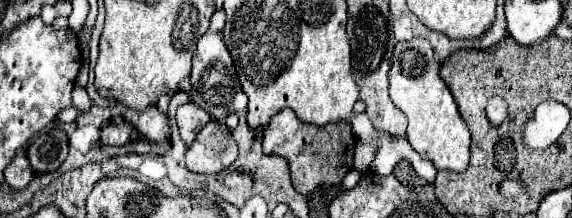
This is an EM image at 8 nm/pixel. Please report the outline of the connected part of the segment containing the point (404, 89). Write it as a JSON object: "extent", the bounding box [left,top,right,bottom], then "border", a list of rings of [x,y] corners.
{"extent":[389,39,469,171],"border":[[[409,39],[395,45],[389,69],[389,95],[395,105],[407,115],[407,141],[411,147],[429,157],[439,171],[465,171],[469,165],[469,129],[459,115],[457,103],[439,77],[439,61],[427,39]]]}

